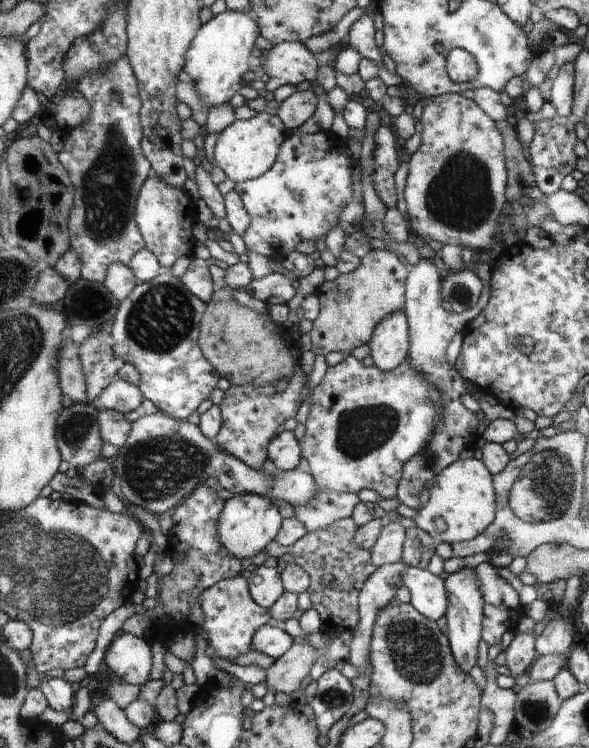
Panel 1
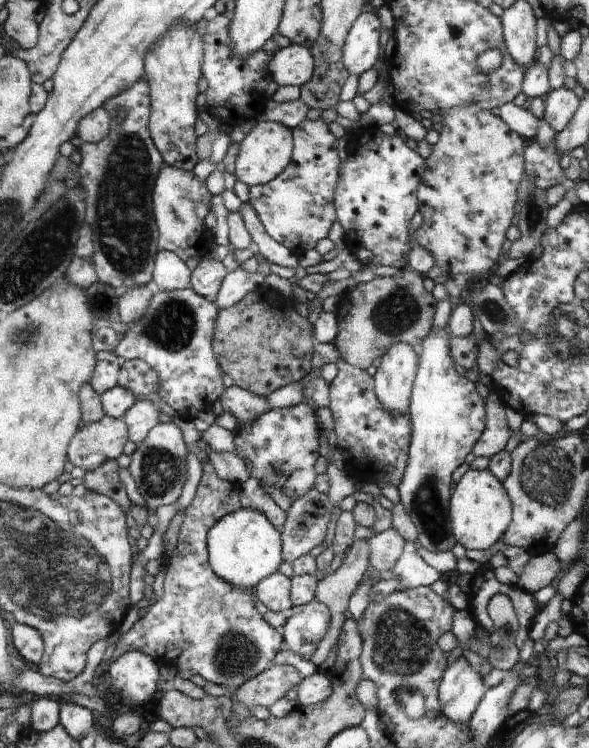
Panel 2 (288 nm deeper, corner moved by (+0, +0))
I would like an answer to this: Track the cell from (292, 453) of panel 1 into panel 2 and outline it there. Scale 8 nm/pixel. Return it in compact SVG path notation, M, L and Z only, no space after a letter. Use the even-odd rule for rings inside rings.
M307 402L293 408L277 408L269 410L265 416L257 418L255 424L245 432L237 432L237 444L241 450L241 458L247 462L253 478L259 478L267 486L287 488L289 494L305 496L313 490L317 480L315 462L319 458L319 426L315 420L315 412Z

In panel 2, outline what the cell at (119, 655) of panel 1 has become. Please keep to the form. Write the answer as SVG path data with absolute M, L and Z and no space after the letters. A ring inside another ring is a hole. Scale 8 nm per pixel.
M131 650L123 654L119 660L109 662L111 690L121 696L121 700L129 700L133 706L145 704L149 700L157 700L159 696L159 664L145 652Z

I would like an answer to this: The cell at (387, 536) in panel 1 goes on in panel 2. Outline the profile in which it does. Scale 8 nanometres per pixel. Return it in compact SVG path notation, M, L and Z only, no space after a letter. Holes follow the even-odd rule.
M389 528L385 532L371 536L369 548L371 548L369 566L373 566L375 570L379 570L383 574L383 572L391 570L395 566L395 562L401 558L401 554L405 550L405 540L395 528Z

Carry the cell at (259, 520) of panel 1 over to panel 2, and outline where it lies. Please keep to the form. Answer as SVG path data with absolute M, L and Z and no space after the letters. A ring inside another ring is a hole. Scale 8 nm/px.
M241 508L225 516L209 532L211 566L223 580L241 588L257 588L265 578L277 574L281 562L285 562L283 548L283 532L255 508Z

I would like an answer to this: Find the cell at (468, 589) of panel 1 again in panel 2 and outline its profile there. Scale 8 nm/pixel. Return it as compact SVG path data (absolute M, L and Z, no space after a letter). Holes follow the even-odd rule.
M461 654L451 666L447 666L439 684L439 704L445 716L459 724L469 722L483 696L481 678Z

